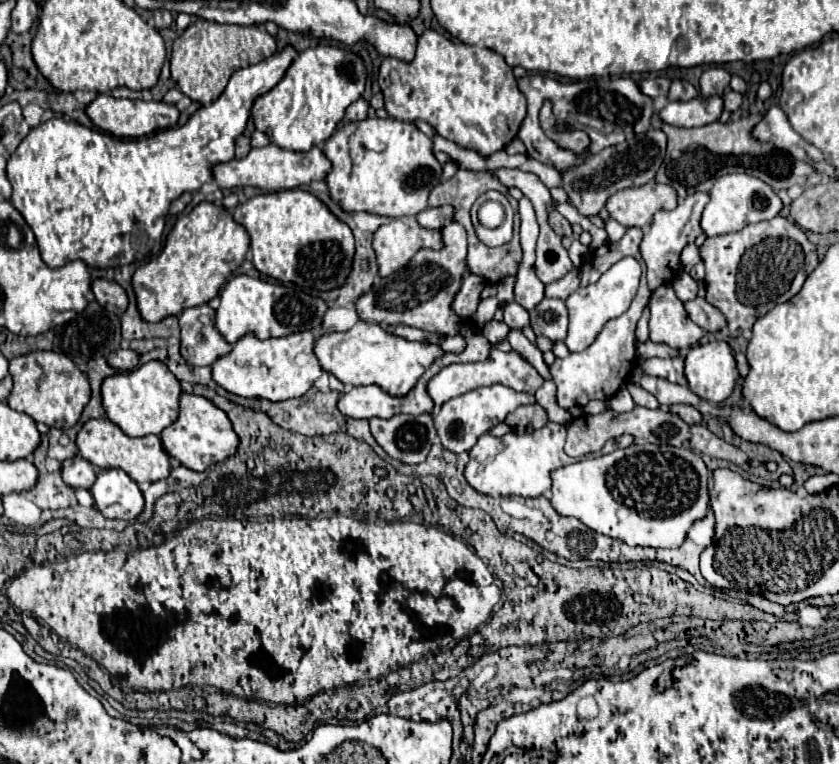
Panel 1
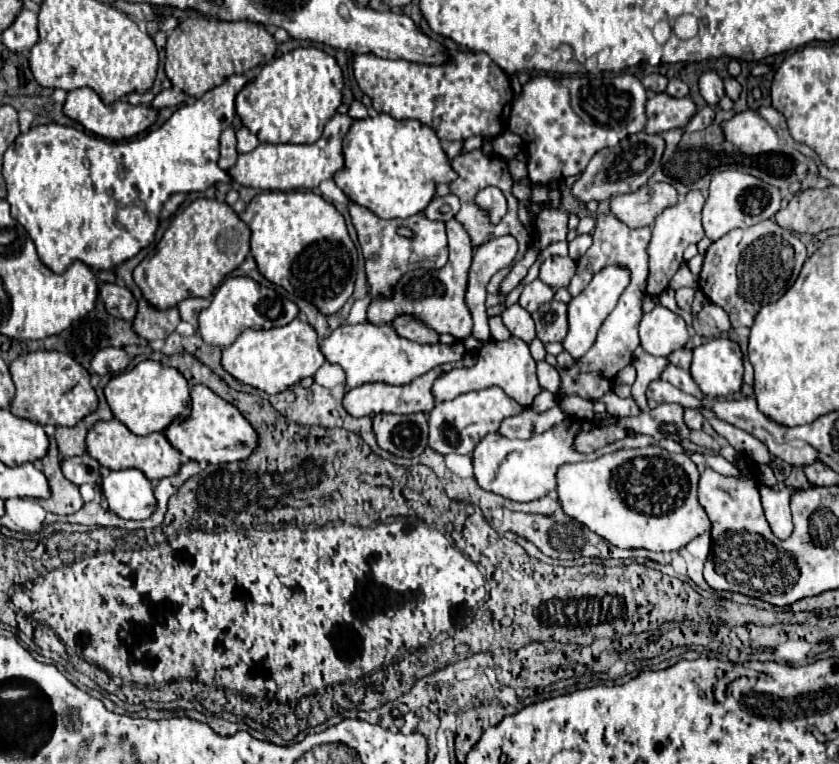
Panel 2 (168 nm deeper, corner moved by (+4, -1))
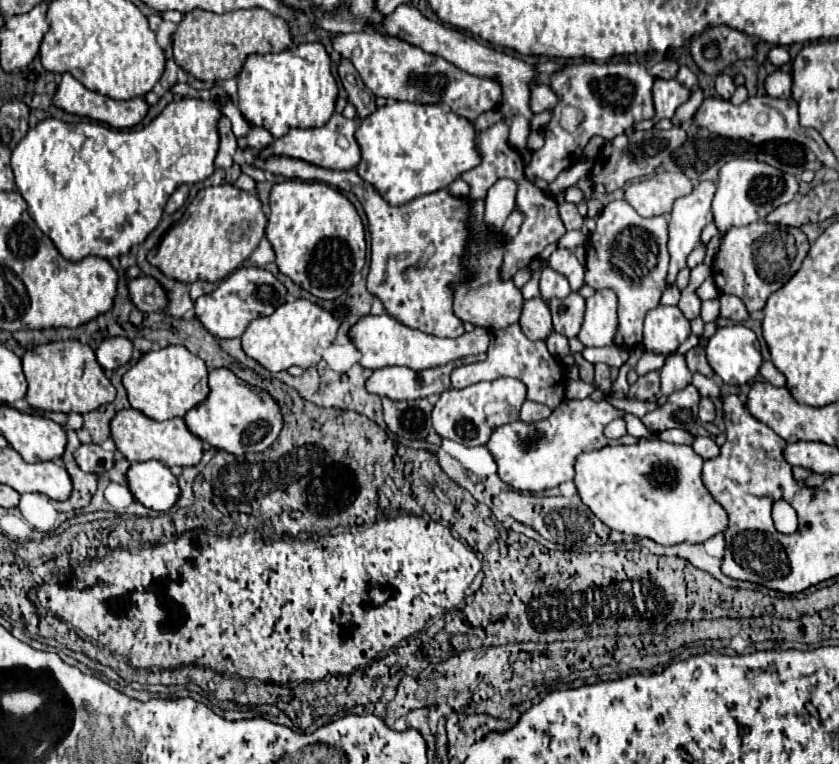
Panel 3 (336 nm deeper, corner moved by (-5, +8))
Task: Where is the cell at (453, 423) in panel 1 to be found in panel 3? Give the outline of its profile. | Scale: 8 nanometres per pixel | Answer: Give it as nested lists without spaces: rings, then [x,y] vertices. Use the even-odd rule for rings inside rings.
[[[499,377],[495,381],[481,381],[465,389],[449,389],[441,393],[433,409],[433,427],[435,431],[451,441],[461,445],[485,445],[493,429],[517,421],[519,409],[525,401],[525,385],[513,377]]]

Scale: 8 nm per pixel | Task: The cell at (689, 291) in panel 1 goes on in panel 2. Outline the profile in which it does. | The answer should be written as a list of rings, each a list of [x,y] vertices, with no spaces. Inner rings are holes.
[[[680,288],[680,290],[676,290],[676,304],[678,304],[678,308],[690,312],[692,300],[694,300],[694,288]]]

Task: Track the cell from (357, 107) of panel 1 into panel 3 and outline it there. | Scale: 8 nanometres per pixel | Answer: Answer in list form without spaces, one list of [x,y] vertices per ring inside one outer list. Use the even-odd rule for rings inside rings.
[[[335,113],[323,127],[291,129],[287,135],[283,135],[283,137],[275,139],[271,145],[263,147],[259,151],[259,157],[267,159],[267,157],[283,155],[283,157],[291,157],[291,159],[301,159],[305,163],[311,163],[311,165],[317,165],[323,169],[333,169],[333,171],[355,169],[361,159],[359,145],[355,141],[355,129],[357,129],[357,123],[353,119],[347,119],[341,113]]]

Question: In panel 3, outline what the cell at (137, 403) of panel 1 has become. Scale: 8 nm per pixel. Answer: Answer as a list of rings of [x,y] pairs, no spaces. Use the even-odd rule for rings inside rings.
[[[169,345],[159,351],[145,353],[125,375],[123,387],[133,409],[155,421],[183,417],[189,409],[199,405],[209,395],[205,363],[181,345]]]

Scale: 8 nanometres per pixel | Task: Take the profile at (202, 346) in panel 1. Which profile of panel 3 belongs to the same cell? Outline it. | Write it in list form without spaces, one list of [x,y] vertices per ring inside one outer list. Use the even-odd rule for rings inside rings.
[[[195,281],[195,283],[191,283],[191,285],[189,285],[189,293],[191,293],[191,299],[193,299],[193,301],[195,301],[195,299],[199,299],[201,295],[211,293],[211,291],[215,291],[215,283]]]

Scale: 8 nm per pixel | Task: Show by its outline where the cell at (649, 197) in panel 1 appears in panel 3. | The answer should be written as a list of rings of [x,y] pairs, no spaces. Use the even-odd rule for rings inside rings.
[[[663,170],[655,177],[639,183],[631,183],[625,189],[625,201],[641,215],[655,217],[667,215],[673,201],[691,193],[691,181],[683,170]]]

